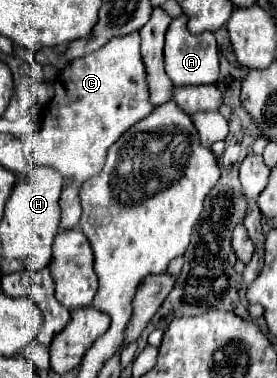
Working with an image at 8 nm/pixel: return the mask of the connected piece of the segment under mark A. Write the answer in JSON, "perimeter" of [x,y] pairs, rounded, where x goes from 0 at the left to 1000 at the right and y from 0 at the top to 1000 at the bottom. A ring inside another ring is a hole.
{"perimeter":[[[643,42],[614,58],[599,79],[599,122],[592,122],[592,159],[599,159],[599,196],[621,222],[671,222],[671,228],[722,228],[722,222],[773,222],[787,206],[787,122],[765,85],[729,90],[722,101],[686,90],[671,74],[671,48]]]}

